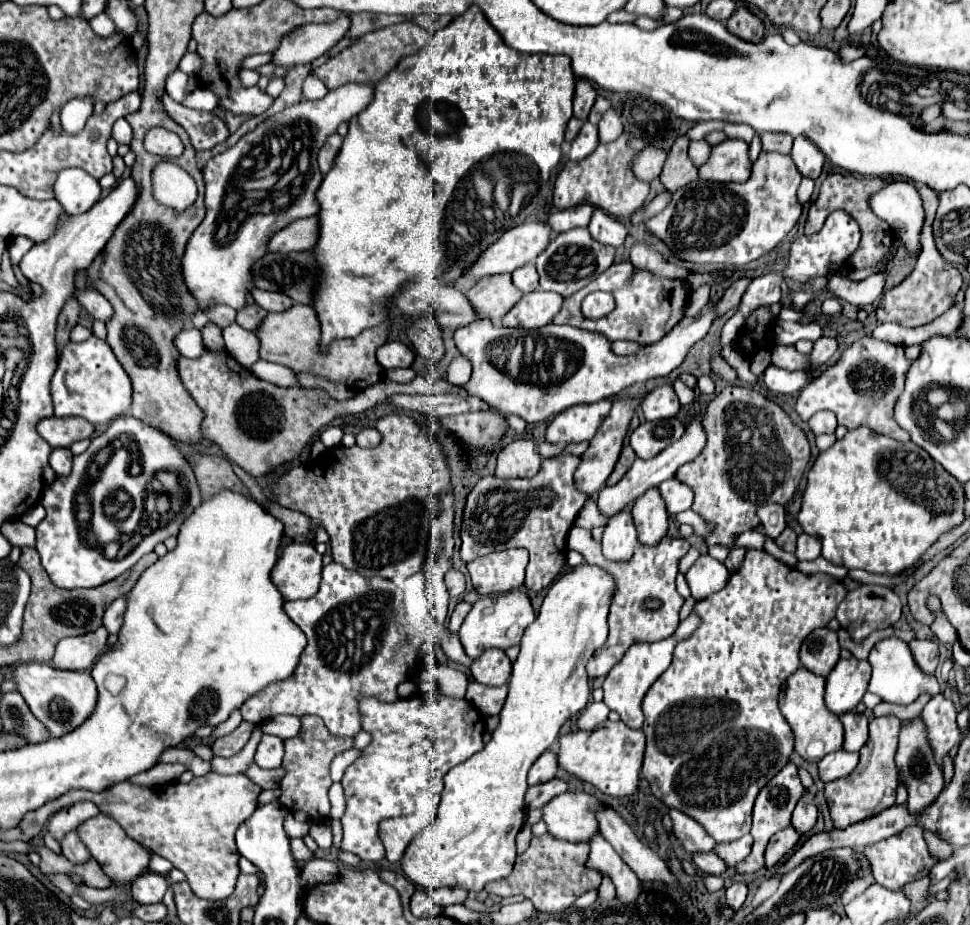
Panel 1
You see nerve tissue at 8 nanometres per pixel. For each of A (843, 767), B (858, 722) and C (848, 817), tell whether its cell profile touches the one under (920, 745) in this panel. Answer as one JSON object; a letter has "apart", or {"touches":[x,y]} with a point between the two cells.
{"A":"apart","B":"apart","C":{"touches":[896,752]}}

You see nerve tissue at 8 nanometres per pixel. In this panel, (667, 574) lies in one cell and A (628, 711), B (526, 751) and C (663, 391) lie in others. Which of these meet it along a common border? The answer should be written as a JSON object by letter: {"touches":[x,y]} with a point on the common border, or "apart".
{"A":{"touches":[642,641]},"B":{"touches":[607,615]},"C":"apart"}

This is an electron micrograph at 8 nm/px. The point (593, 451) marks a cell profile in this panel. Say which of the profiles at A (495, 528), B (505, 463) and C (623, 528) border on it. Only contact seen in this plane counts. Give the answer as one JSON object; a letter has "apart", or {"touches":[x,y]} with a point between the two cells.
{"A":{"touches":[572,481]},"B":"apart","C":"apart"}

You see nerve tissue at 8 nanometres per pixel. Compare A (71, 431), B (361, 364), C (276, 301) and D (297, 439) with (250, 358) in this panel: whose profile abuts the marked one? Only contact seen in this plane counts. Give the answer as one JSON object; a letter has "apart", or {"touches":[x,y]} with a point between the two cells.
{"A":"apart","B":{"touches":[259,344]},"C":"apart","D":{"touches":[237,361]}}

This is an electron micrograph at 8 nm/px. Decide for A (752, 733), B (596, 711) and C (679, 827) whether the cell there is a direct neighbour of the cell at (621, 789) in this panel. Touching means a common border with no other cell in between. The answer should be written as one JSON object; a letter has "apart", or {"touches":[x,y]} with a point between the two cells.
{"A":{"touches":[644,752]},"B":{"touches":[594,728]},"C":"apart"}

